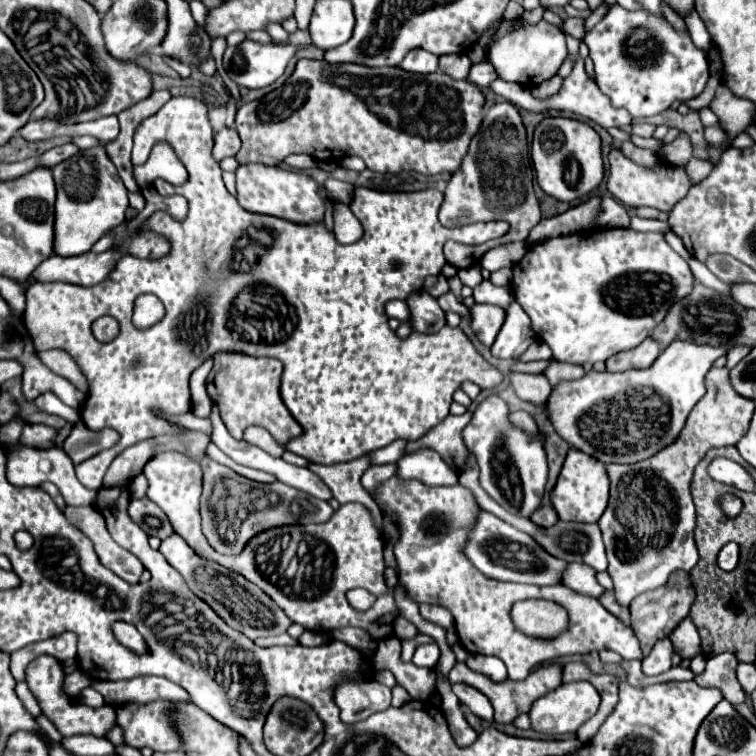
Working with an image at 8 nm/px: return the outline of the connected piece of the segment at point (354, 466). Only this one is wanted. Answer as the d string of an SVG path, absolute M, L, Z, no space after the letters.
M368 456L350 460L350 462L340 462L340 464L332 464L330 466L310 463L307 467L312 470L334 494L336 500L340 504L348 504L348 502L360 502L364 506L368 506L368 510L372 510L372 516L376 518L378 528L382 530L382 520L380 520L380 508L374 502L374 498L362 488L360 484L360 476L364 474L364 470L370 466Z

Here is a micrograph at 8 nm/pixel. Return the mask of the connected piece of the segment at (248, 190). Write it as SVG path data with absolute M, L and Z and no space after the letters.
M246 164L236 170L236 190L240 206L250 212L272 214L300 224L318 222L324 218L324 202L318 196L318 184L302 172L290 172L280 166Z

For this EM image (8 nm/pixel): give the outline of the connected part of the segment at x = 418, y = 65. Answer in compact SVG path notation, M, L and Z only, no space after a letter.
M412 50L406 54L400 68L416 74L432 74L438 70L438 56L426 50Z

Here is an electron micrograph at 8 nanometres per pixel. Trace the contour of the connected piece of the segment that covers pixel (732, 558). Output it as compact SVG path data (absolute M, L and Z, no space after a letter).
M730 542L718 554L717 564L724 571L732 571L737 565L740 556L740 547L735 542Z

